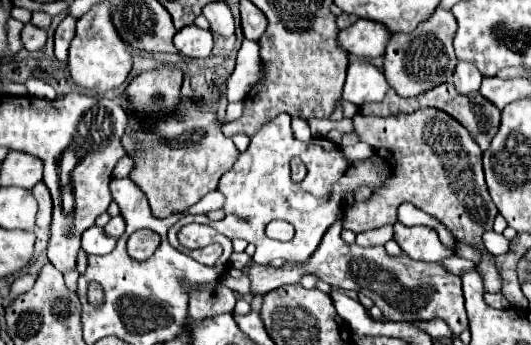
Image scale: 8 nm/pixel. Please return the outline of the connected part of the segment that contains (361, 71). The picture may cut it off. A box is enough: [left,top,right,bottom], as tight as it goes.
[343,60,389,106]

